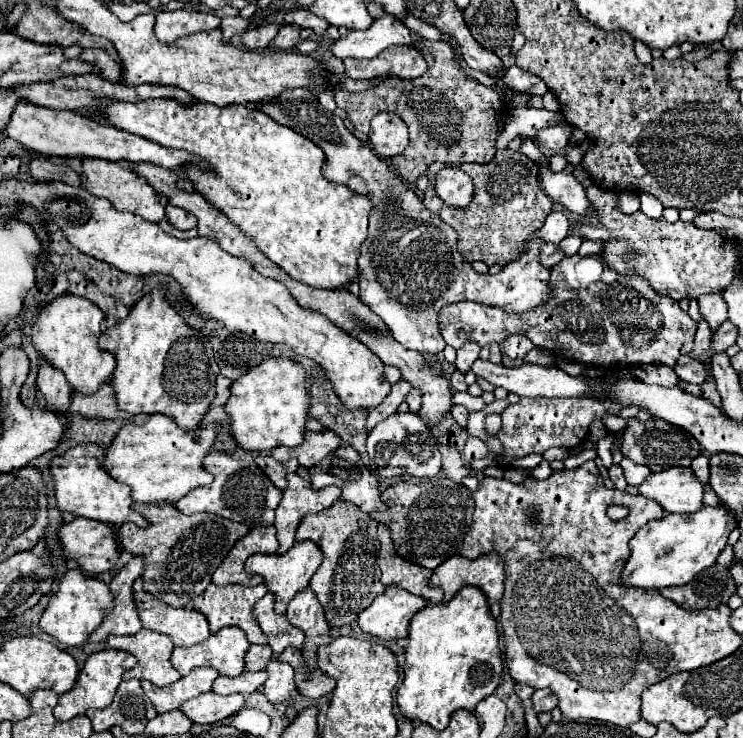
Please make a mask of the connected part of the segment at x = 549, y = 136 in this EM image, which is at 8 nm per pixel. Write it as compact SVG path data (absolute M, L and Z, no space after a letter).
M561 124L561 126L555 126L555 128L543 128L537 134L537 142L545 150L555 152L555 150L563 150L569 144L571 134L573 134L573 126L569 126L569 124Z

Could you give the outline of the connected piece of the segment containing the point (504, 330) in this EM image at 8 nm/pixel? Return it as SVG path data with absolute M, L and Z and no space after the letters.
M597 254L585 256L585 258L581 256L563 258L559 264L551 268L549 290L551 290L551 298L545 304L523 314L509 314L503 308L493 308L477 302L449 304L439 312L441 334L445 342L453 348L461 348L469 340L477 342L479 346L489 346L491 342L501 344L507 336L521 334L529 338L537 348L545 348L561 356L565 356L565 350L567 350L567 360L593 364L607 370L627 368L633 364L665 364L673 368L677 358L687 354L693 346L697 322L687 312L681 310L679 302L667 296L653 294L653 288L645 284L645 280L639 276L623 276L613 272L605 264L605 260Z

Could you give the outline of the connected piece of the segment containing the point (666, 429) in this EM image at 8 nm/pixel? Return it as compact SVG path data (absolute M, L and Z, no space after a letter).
M629 418L625 430L623 430L623 442L621 442L621 450L627 458L631 458L637 464L645 464L649 466L651 472L661 472L673 466L679 468L687 468L689 462L701 454L701 446L699 442L691 436L685 434L685 430L665 422L665 420L649 420L649 422L637 422L635 418Z

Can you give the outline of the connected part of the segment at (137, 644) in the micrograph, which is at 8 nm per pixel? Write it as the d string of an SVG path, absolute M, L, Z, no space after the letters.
M139 630L133 636L109 636L107 646L115 650L125 650L137 658L137 664L123 674L123 680L149 680L155 686L169 686L181 678L171 666L173 642L165 634L151 630Z

